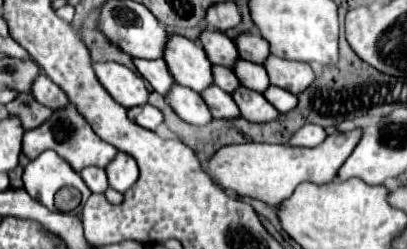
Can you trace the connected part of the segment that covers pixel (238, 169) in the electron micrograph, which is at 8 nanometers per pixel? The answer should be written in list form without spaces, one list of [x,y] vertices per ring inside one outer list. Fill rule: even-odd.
[[[361,129],[349,133],[333,133],[327,135],[323,143],[317,147],[289,147],[289,145],[267,145],[267,143],[233,143],[219,147],[209,159],[205,173],[225,191],[233,191],[239,197],[259,199],[271,207],[277,207],[283,199],[287,199],[295,187],[303,181],[313,183],[329,183],[335,179],[339,167],[351,155],[355,145],[361,139]]]

